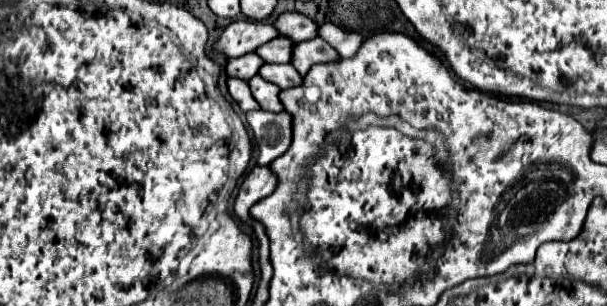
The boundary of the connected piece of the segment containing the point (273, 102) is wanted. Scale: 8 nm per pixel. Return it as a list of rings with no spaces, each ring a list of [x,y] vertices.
[[[255,75],[253,79],[249,79],[249,87],[251,87],[251,93],[253,93],[255,101],[259,103],[259,107],[263,111],[275,111],[275,113],[283,111],[283,105],[281,105],[281,101],[277,97],[281,89],[277,85],[273,85],[273,83],[265,81],[263,77]]]

